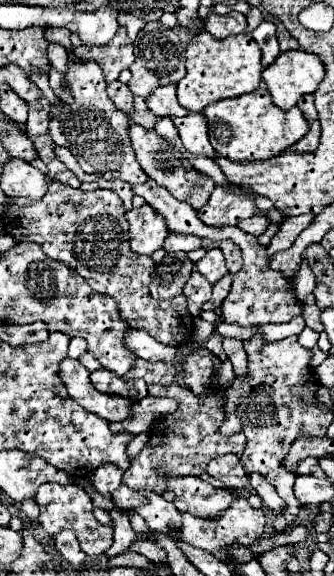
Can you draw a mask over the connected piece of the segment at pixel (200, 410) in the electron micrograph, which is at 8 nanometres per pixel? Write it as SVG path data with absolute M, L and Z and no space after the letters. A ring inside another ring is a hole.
M177 383L163 387L163 385L151 385L149 395L155 397L173 397L179 401L179 409L171 415L165 415L161 421L157 421L151 427L151 439L137 455L137 459L131 461L131 467L123 473L123 483L131 489L147 487L151 491L163 493L165 477L157 475L157 467L163 467L167 475L199 475L205 471L207 463L211 459L217 459L225 453L241 453L245 447L245 435L233 435L233 437L221 437L219 425L223 421L223 401L221 395L209 395L205 401L197 399L187 387L181 387Z

